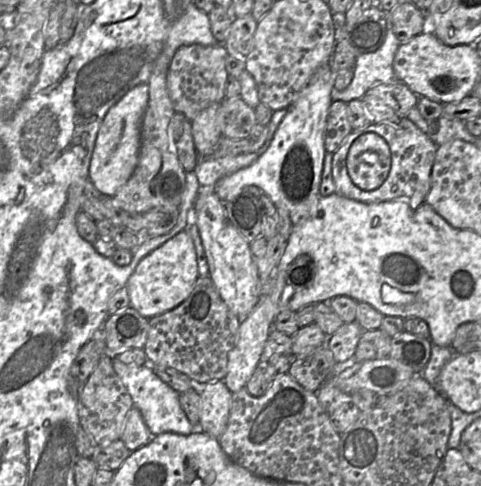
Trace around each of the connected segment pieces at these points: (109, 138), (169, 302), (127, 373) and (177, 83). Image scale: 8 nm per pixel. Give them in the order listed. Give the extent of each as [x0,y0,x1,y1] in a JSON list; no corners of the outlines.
[[89,84,149,197],[127,225,199,319],[113,358,196,436],[167,44,229,121]]

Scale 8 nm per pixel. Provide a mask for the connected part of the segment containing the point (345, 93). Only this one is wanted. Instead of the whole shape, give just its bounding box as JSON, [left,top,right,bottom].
[331,14,400,103]

